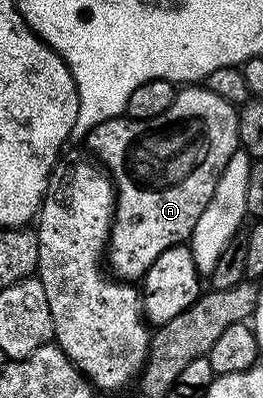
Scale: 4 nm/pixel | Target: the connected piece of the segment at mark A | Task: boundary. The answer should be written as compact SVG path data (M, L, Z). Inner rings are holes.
M191 84L180 89L173 104L153 120L120 116L87 133L85 145L115 183L115 218L105 262L116 279L142 279L165 248L182 246L190 239L229 156L240 149L238 119L236 107L209 92L206 85Z

